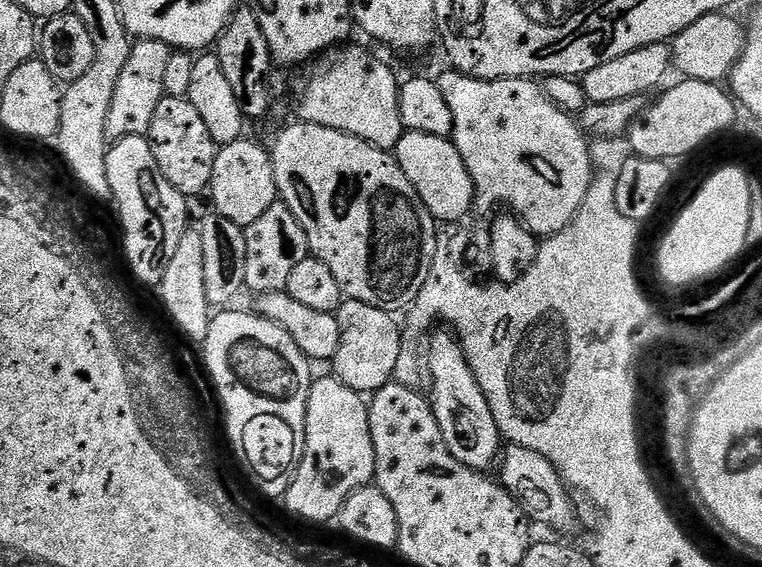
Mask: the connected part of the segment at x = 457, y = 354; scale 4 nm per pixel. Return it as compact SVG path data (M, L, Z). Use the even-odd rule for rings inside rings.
M440 332L429 342L426 372L432 375L432 413L434 418L438 418L438 426L450 454L454 454L458 462L475 468L478 472L487 473L488 467L492 463L493 467L501 455L502 437L494 422L490 402L486 402L486 394L482 394L478 382L472 376L472 369L464 358L464 348L455 335L447 336Z

